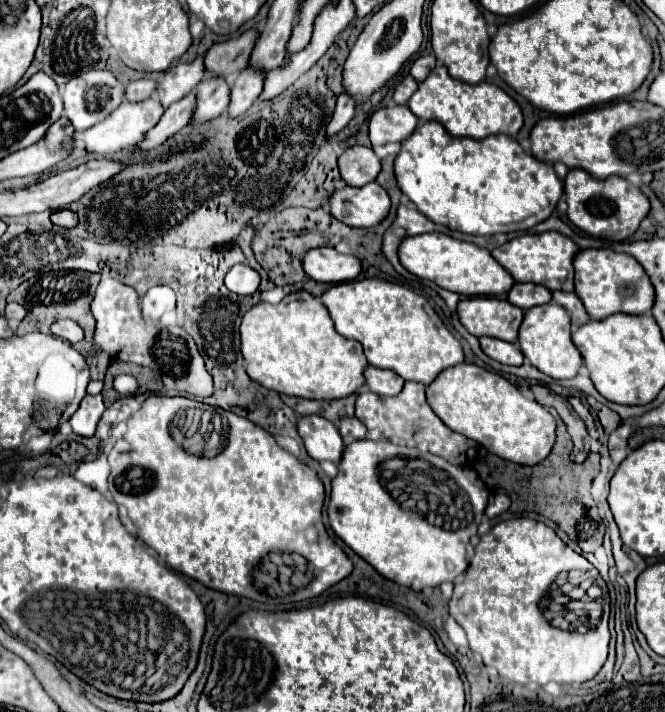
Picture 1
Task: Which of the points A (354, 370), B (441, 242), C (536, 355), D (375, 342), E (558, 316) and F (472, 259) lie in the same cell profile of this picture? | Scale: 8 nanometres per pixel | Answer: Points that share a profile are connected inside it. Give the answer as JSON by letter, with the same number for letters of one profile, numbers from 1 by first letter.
{"A":1,"B":2,"C":3,"D":4,"E":3,"F":2}

